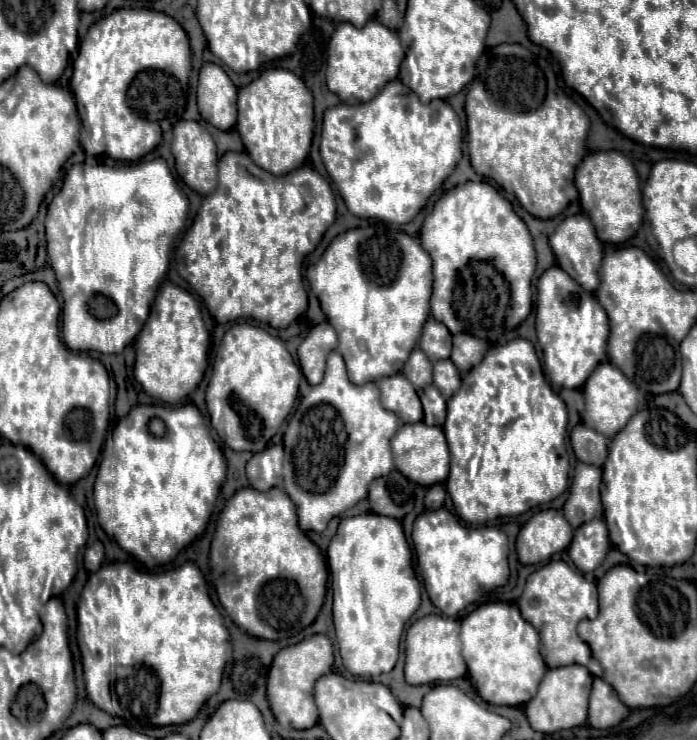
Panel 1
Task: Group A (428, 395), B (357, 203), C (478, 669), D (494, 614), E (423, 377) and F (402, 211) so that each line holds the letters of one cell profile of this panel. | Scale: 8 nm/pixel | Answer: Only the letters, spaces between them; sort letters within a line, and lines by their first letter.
A
B F
C D
E

